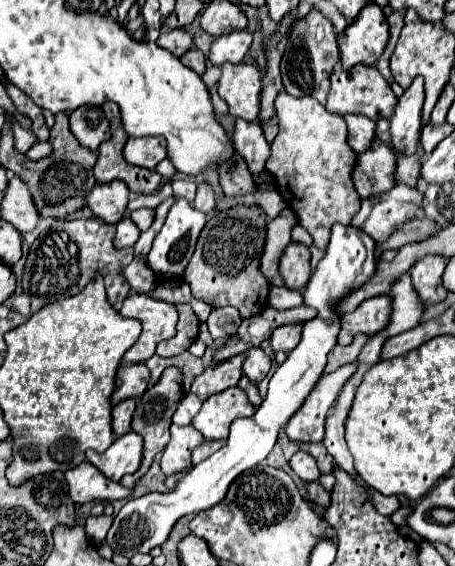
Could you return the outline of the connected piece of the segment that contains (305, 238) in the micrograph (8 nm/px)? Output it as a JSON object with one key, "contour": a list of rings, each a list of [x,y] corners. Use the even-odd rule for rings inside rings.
{"contour":[[[300,224],[294,226],[291,232],[291,240],[293,242],[305,244],[307,247],[310,247],[313,242],[310,234]]]}

